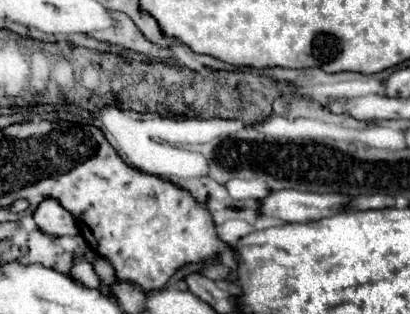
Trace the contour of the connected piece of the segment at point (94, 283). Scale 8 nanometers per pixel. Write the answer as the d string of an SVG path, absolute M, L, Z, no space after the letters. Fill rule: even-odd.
M76 255L74 267L72 267L72 275L74 275L76 281L82 281L82 285L86 285L86 287L100 287L100 281L98 281L98 277L94 273L94 267L88 265L82 259L82 255Z

